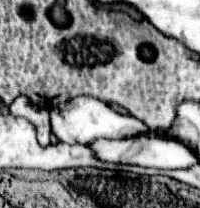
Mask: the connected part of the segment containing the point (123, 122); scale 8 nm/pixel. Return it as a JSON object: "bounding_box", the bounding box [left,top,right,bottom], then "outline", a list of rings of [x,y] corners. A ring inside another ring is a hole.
{"bounding_box":[49,96,149,144],"outline":[[[77,96],[71,98],[67,102],[61,102],[59,106],[51,108],[49,112],[51,116],[51,132],[57,136],[59,142],[65,144],[91,144],[99,138],[131,138],[131,136],[139,136],[139,134],[147,134],[149,128],[137,120],[135,116],[129,114],[119,114],[115,110],[111,110],[105,102],[91,98],[91,96]]]}

